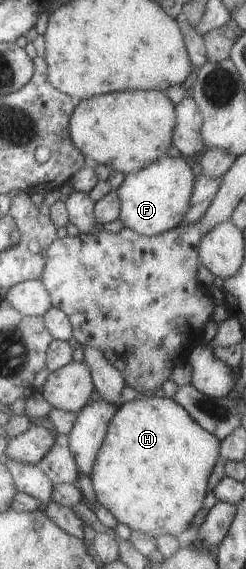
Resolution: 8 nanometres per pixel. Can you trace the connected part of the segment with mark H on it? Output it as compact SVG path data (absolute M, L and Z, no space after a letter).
M145 394L145 396L138 398L138 400L133 399L126 402L122 404L120 408L117 408L114 418L110 421L106 438L104 438L104 444L102 444L102 448L98 450L98 456L96 456L96 462L94 462L94 472L92 472L91 480L97 501L104 506L106 510L109 510L119 523L129 526L133 531L150 534L150 536L156 538L164 534L177 537L192 526L191 522L194 516L196 516L198 510L204 506L204 498L206 498L208 490L208 478L210 478L219 457L219 446L219 438L216 438L214 434L210 434L210 432L204 430L204 428L186 412L186 409L182 408L174 399L167 397L157 398L153 394Z

